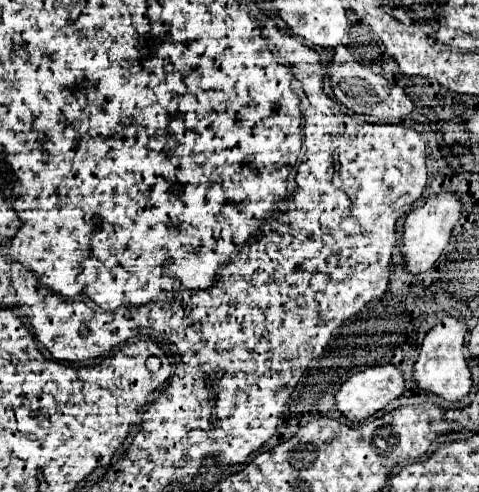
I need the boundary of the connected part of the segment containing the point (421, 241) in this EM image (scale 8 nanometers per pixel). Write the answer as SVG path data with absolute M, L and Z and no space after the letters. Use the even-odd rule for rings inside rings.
M442 192L442 194L430 196L424 206L412 210L406 216L404 228L402 228L402 250L400 250L400 254L404 256L402 264L406 266L406 270L410 270L412 274L426 272L440 258L440 254L444 252L444 248L450 242L452 228L456 226L458 218L460 218L460 208L462 208L462 204L456 194Z

